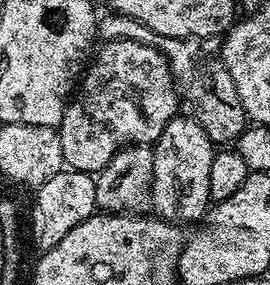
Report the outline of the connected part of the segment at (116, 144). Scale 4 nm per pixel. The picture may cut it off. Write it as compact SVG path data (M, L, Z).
M133 39L104 41L88 63L57 127L64 163L72 171L97 174L120 149L131 144L149 146L159 140L165 126L180 111L171 76L173 70L170 61L159 49Z

